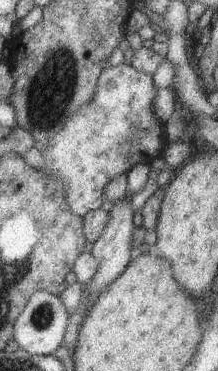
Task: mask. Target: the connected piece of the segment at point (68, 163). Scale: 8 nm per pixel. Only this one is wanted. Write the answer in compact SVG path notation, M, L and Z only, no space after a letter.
M125 63L112 67L109 64L97 79L97 89L92 101L81 105L64 127L45 144L47 148L40 152L44 158L42 171L47 176L54 176L65 185L65 200L71 212L83 216L87 211L102 205L102 188L118 174L126 173L133 165L150 164L160 161L166 145L166 133L163 124L152 114L152 98L158 88L152 76L134 69Z

